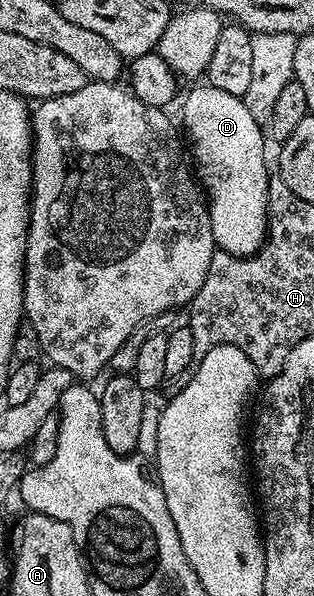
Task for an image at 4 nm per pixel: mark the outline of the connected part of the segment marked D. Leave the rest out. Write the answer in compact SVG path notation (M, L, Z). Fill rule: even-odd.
M206 83L199 84L188 91L183 101L182 128L193 154L198 180L205 190L213 239L222 252L249 257L267 240L269 172L267 153L263 150L265 129L249 115L249 107L245 107L242 97L217 91L217 87Z

